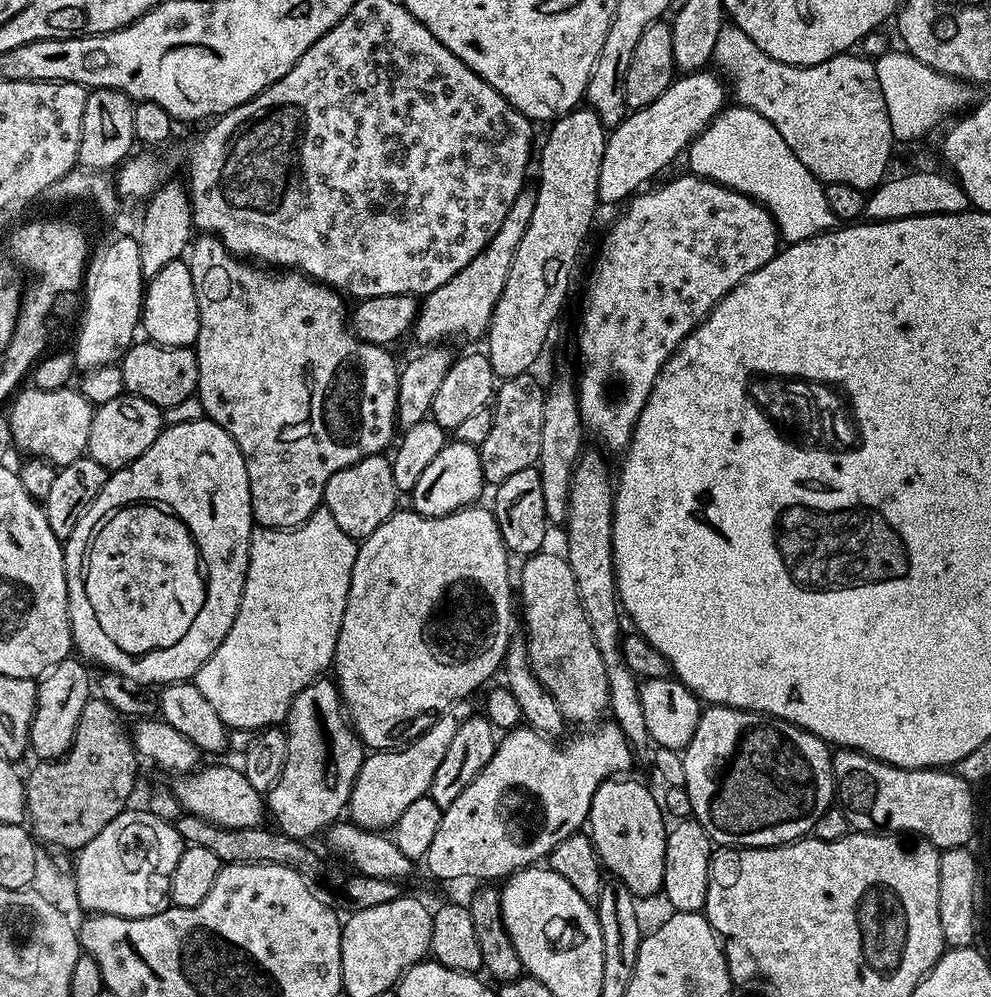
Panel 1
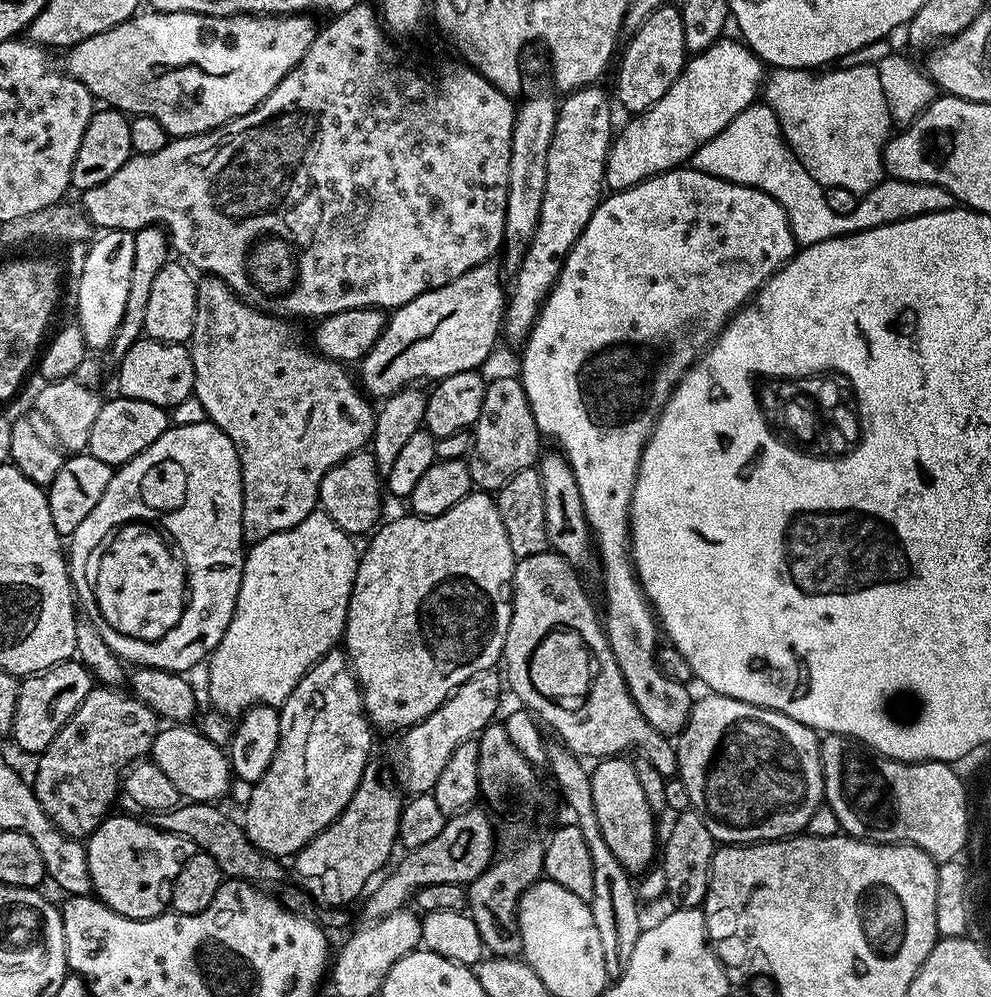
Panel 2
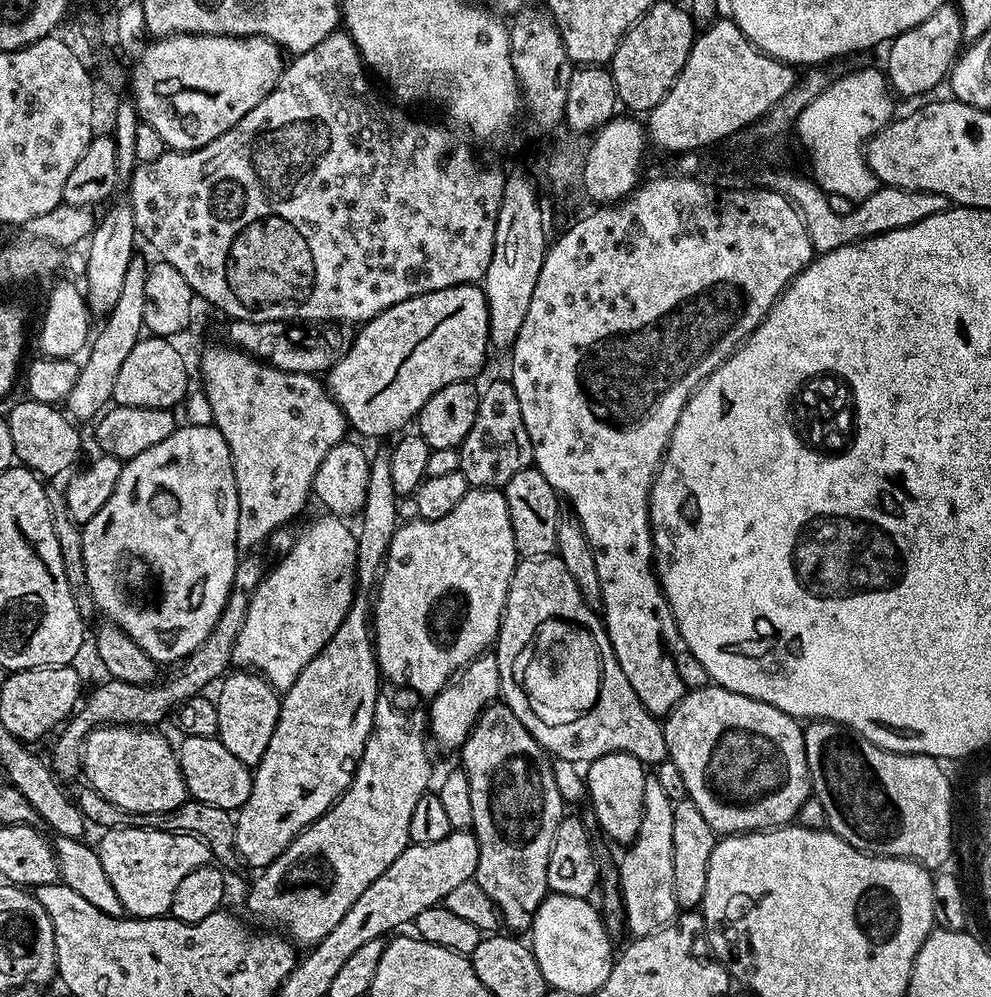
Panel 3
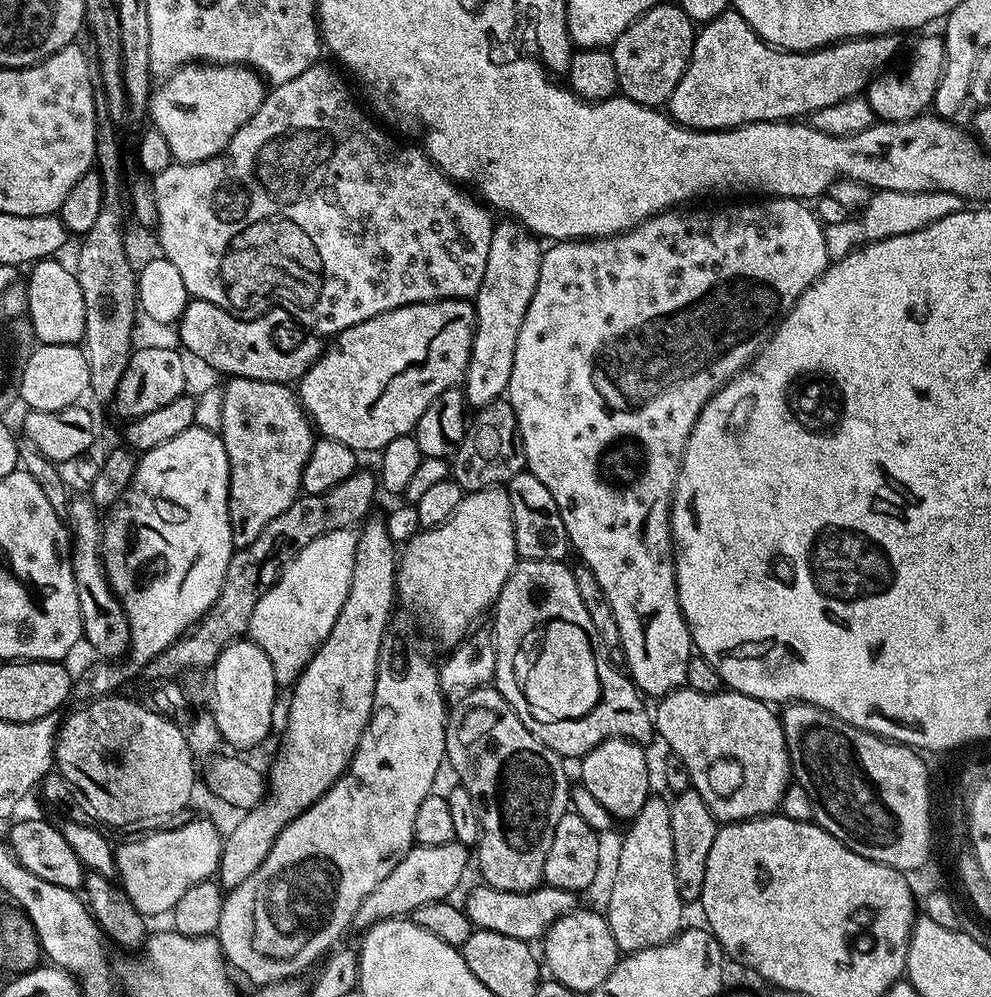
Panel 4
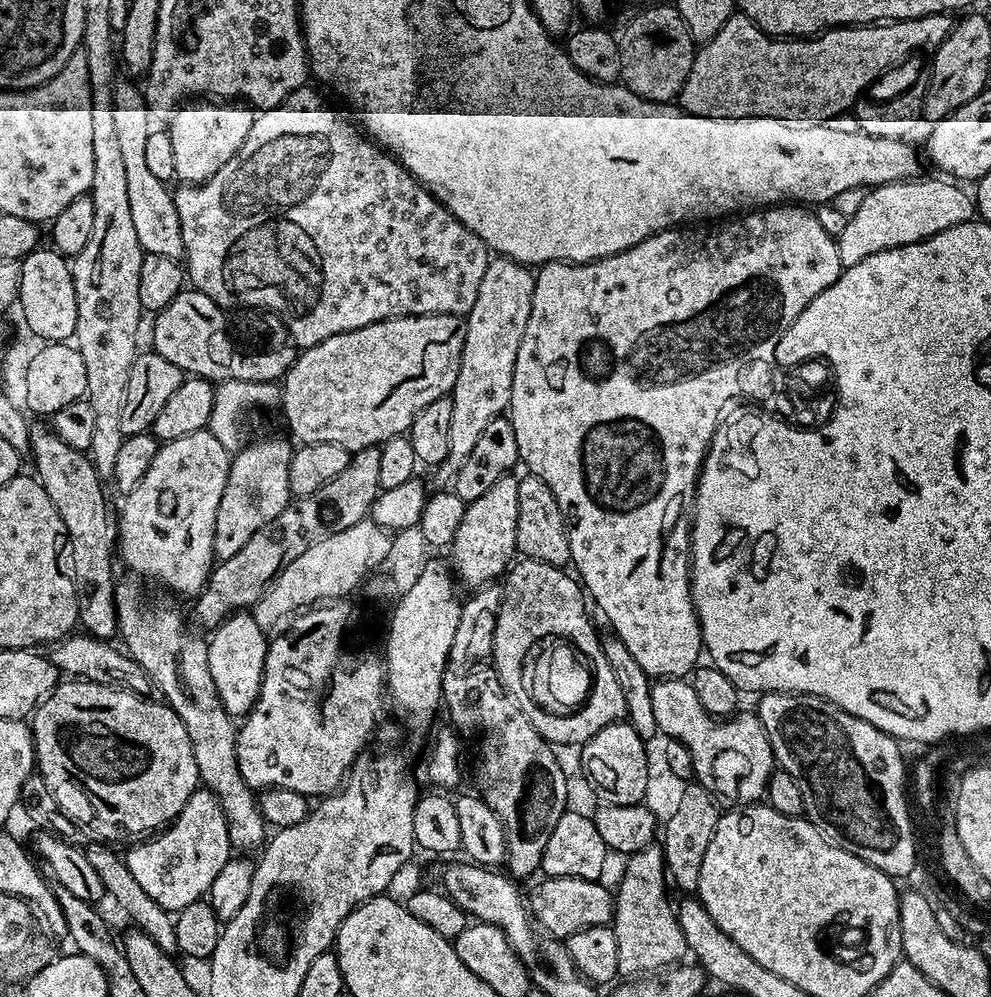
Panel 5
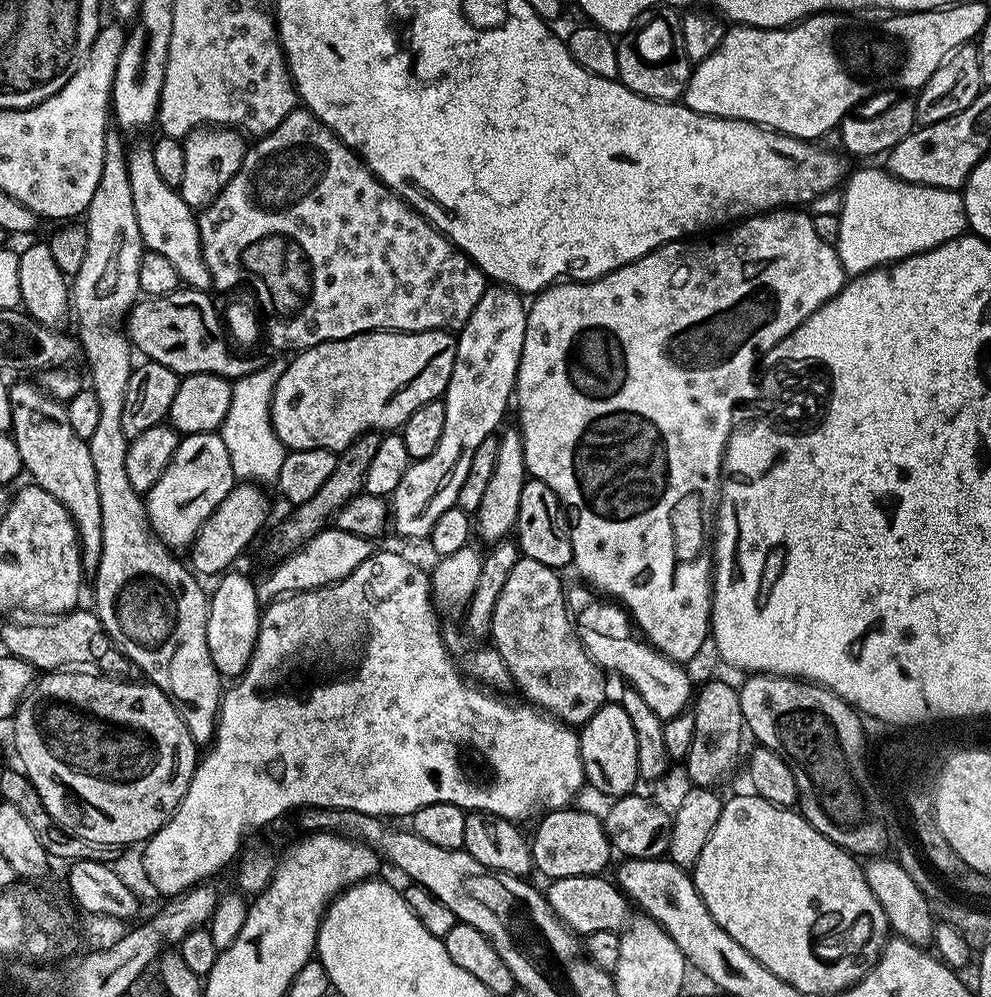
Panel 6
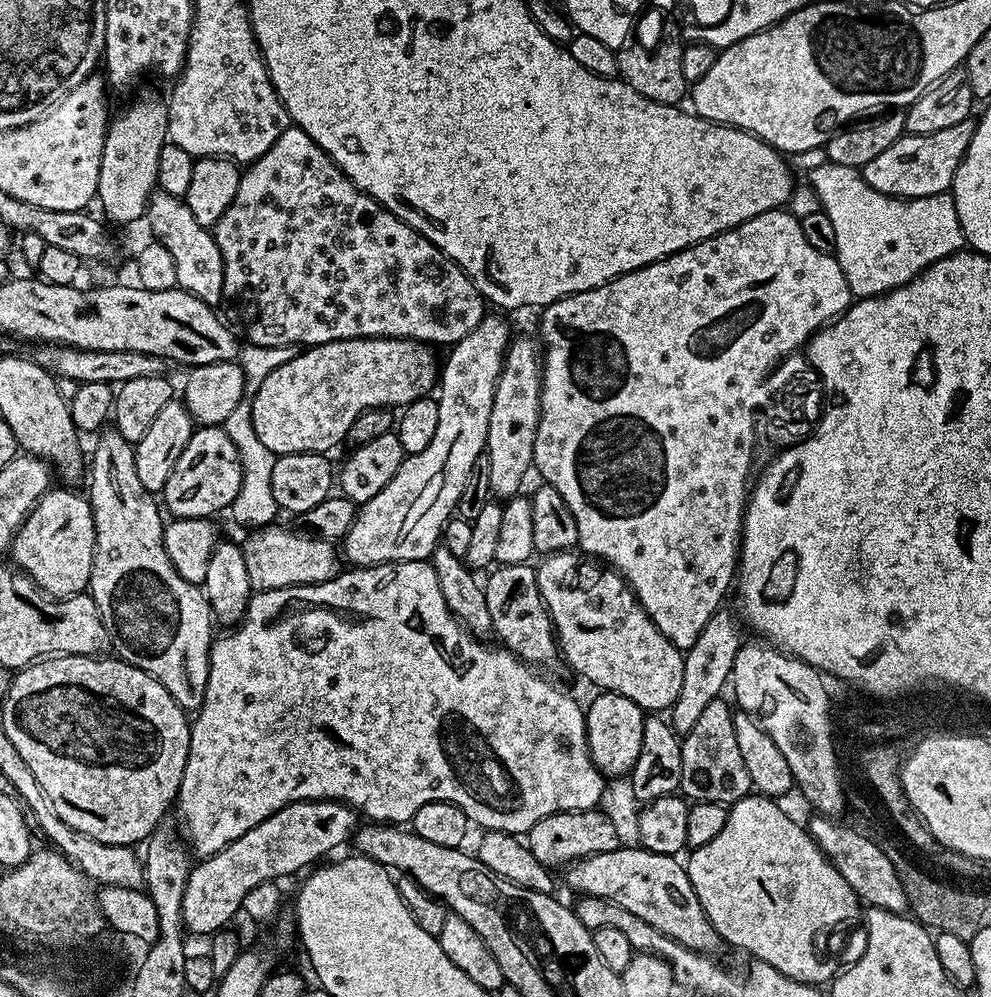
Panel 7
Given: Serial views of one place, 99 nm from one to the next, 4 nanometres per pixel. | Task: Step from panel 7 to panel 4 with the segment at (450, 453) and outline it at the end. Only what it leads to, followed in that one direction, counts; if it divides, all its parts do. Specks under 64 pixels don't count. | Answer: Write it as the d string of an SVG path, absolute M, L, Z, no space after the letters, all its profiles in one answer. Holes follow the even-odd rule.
M497 223L493 227L490 258L486 258L486 274L482 274L482 286L474 297L476 333L472 339L472 353L462 387L469 405L476 410L501 399L507 393L510 374L514 370L514 346L518 342L518 330L522 330L522 318L526 318L530 298L534 298L534 286L538 286L541 241L527 228L520 227L519 223L504 223L508 224Z

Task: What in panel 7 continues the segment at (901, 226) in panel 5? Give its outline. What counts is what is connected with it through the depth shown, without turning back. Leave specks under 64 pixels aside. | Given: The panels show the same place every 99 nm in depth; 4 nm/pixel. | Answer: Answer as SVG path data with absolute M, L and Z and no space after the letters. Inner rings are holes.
M823 162L809 174L807 183L818 194L822 211L834 222L836 235L836 261L844 268L844 277L853 297L881 296L919 275L936 260L952 256L965 247L964 232L958 222L956 207L948 192L917 200L902 200L878 194L864 181L861 169Z

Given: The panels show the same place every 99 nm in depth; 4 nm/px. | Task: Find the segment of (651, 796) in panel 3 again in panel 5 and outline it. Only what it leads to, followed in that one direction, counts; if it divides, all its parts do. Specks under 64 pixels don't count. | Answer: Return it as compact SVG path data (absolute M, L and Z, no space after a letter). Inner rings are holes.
M651 844L629 855L625 862L627 864L620 884L616 886L614 892L615 914L610 927L615 934L615 944L618 946L618 974L624 978L634 978L661 971L683 961L688 954L688 943L681 930L679 915L666 894L668 879L663 847Z

